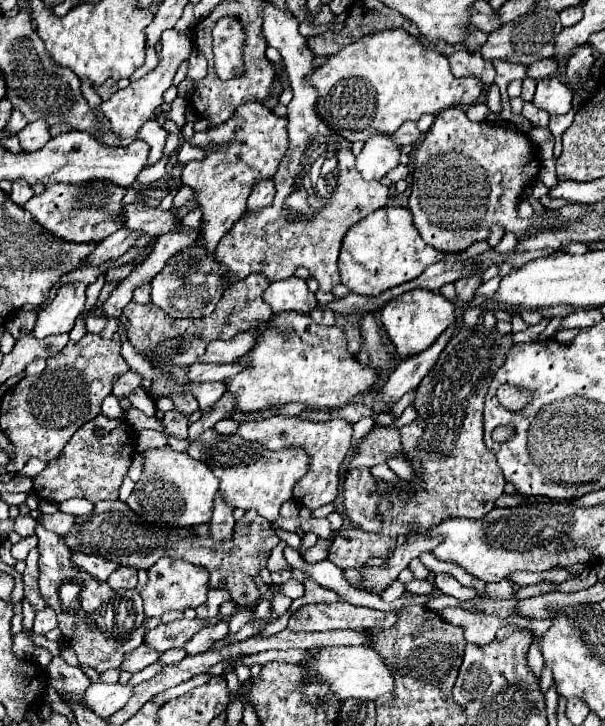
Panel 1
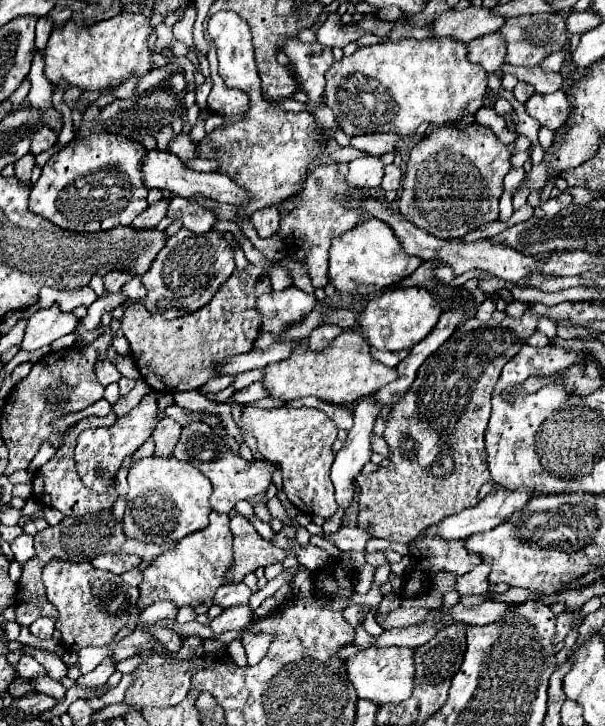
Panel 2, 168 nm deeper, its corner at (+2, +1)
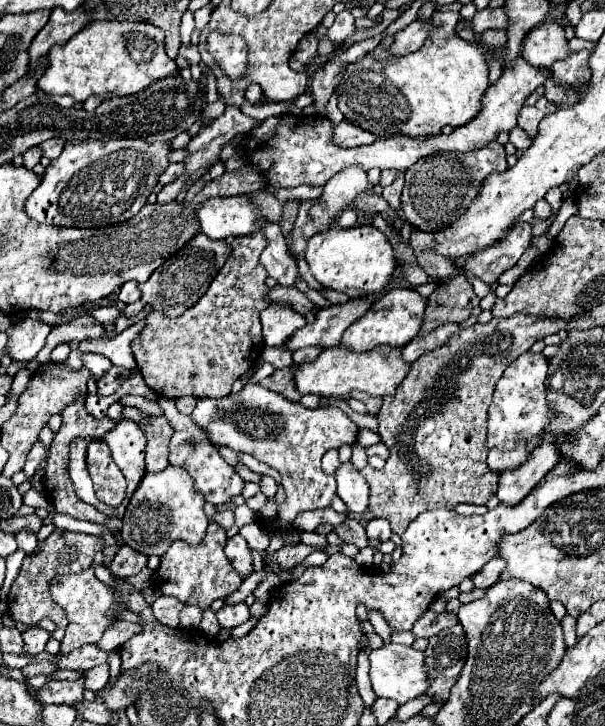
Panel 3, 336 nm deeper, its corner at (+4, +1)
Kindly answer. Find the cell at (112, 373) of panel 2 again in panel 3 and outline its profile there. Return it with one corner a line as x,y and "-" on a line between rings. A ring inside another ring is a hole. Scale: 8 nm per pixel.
84,353
84,355
82,355
82,363
84,363
84,367
90,369
90,373
92,373
96,379
102,377
102,375
112,367
110,359
106,359
106,357
102,357
102,355
96,355
96,353

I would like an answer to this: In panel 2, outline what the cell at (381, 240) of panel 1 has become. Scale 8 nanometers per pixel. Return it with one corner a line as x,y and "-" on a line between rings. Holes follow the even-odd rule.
370,217
358,223
354,229
332,239
328,275
330,283
338,291
354,295
370,295
380,293
382,289
412,275
420,267
420,263
422,263
420,257
410,257
408,253
404,253
404,247
400,245
400,239
392,233
390,225
384,225
384,221

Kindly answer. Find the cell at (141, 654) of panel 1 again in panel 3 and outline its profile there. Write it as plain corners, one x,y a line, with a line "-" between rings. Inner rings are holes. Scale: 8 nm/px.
84,677
78,681
46,681
44,687
36,689
34,699
40,705
48,703
74,703
84,695

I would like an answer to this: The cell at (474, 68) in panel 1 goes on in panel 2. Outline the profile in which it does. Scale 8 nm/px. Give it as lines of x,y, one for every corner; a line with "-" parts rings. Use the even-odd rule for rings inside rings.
500,33
476,37
466,43
466,49
468,49
468,59
484,67
486,73
500,71
500,65
504,63
504,41

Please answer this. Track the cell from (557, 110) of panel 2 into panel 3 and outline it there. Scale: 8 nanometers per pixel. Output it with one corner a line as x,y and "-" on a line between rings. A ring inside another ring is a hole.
524,105
522,109
520,109
520,113
518,113
518,127
520,129
524,129
526,133
528,133
528,137
536,137
536,133
538,133
538,123
544,119
544,115
546,115
546,111
544,109
540,109
540,107
528,107
528,105

